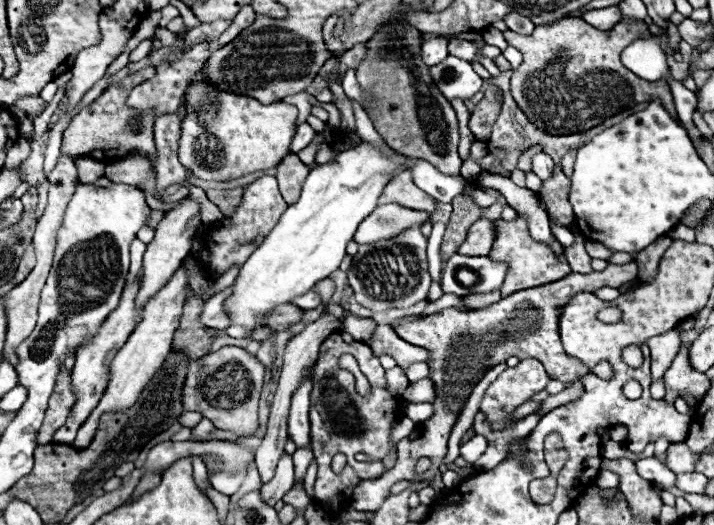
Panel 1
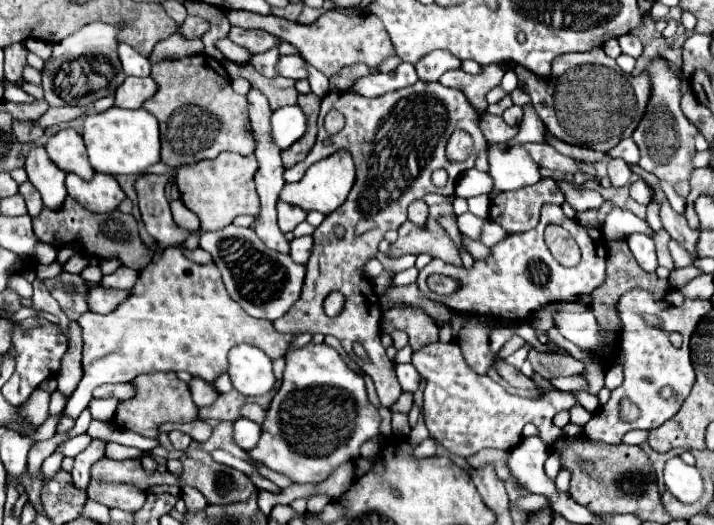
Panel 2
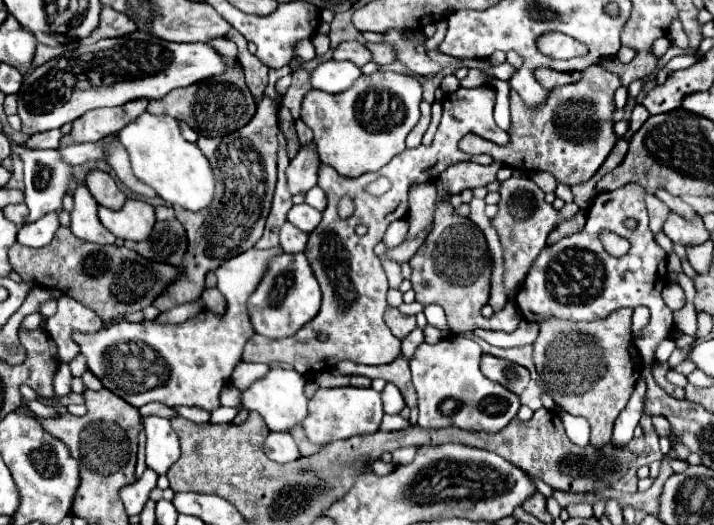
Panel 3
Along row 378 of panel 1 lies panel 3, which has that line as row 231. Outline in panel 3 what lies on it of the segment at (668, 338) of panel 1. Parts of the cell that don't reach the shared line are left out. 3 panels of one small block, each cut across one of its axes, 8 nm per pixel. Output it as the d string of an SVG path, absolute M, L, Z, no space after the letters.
M646 194L646 208L648 208L648 216L650 216L650 230L652 232L660 232L666 216L668 216L668 206L664 206L664 202L660 202L654 194Z

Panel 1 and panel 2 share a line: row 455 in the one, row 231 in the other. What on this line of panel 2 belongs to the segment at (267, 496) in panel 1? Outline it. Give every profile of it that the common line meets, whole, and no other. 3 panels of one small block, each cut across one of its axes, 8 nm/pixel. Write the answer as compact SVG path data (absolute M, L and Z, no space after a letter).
M278 200L278 226L282 232L294 230L304 220L306 220L306 214L304 210L300 210L300 206L292 206L284 200Z

